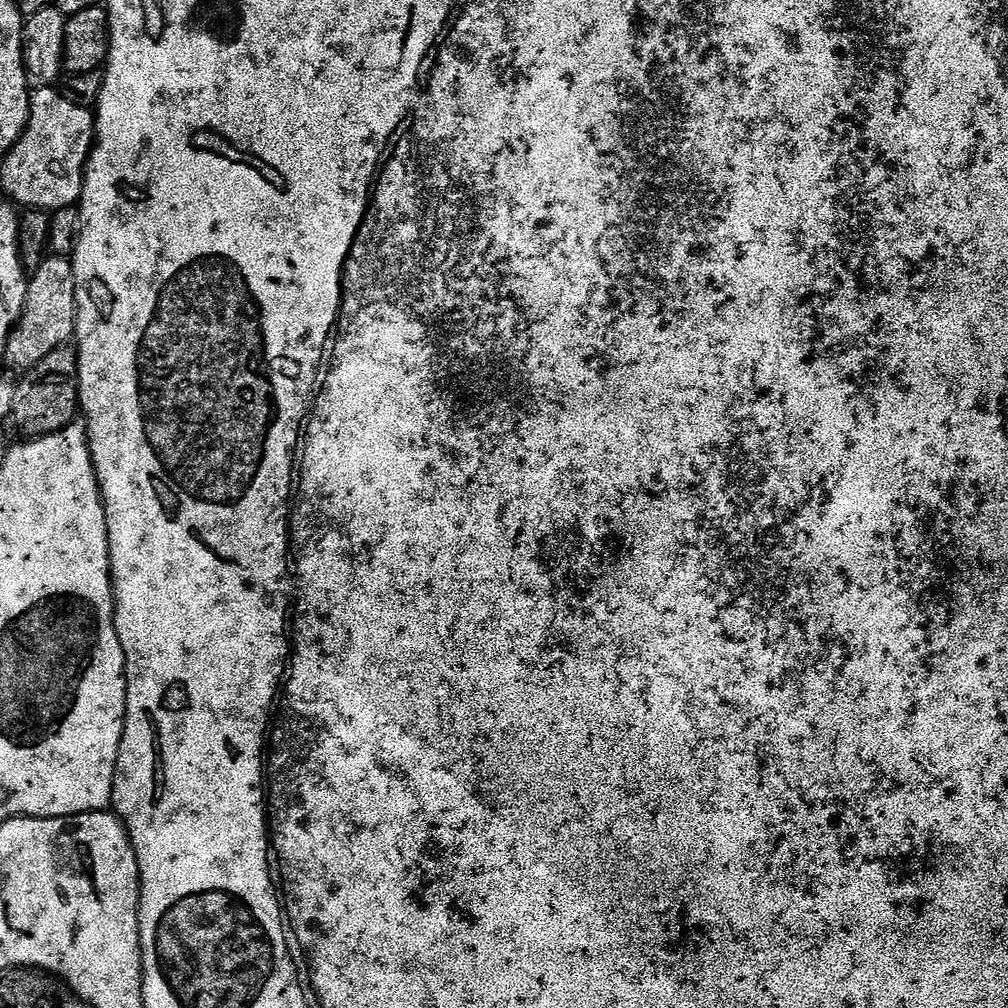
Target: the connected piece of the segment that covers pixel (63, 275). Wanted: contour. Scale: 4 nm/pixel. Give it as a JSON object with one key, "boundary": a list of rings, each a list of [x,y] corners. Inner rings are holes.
{"boundary":[[[49,255],[31,273],[24,312],[8,336],[3,363],[17,368],[17,373],[36,368],[46,354],[63,348],[76,334],[76,279],[69,257]]]}

